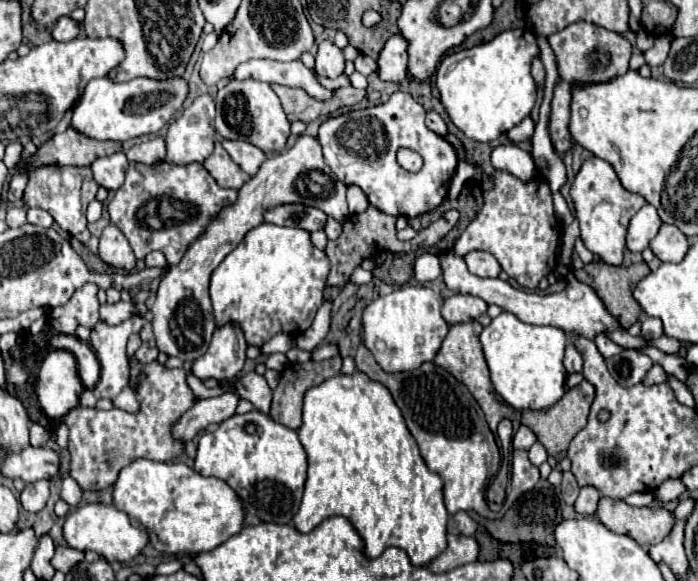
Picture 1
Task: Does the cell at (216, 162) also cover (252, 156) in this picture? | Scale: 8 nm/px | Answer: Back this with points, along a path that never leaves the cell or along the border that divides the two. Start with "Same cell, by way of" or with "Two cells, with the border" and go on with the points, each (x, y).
Two cells, with the border (219, 138), (221, 145), (229, 153), (230, 158), (246, 174), (251, 176)

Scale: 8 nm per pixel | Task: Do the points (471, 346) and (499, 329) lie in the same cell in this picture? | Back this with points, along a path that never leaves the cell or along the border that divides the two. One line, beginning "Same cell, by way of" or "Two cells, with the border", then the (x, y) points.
Two cells, with the border (484, 327), (480, 334), (480, 340), (487, 365), (489, 366), (493, 387), (504, 402), (507, 402), (511, 407), (519, 411)

